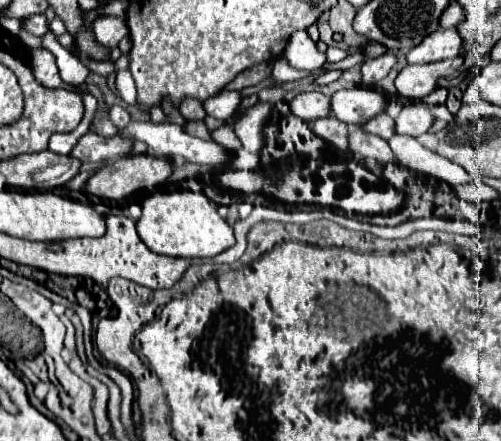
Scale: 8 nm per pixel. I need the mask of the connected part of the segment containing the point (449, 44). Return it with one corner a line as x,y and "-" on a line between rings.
439,28
433,34
429,34
425,42
409,50
405,56
409,64
429,64
429,62
439,62
445,58
459,56
459,48
461,48
459,32
455,28
449,30

